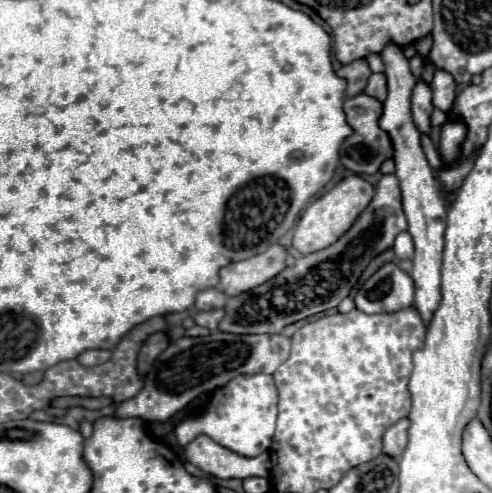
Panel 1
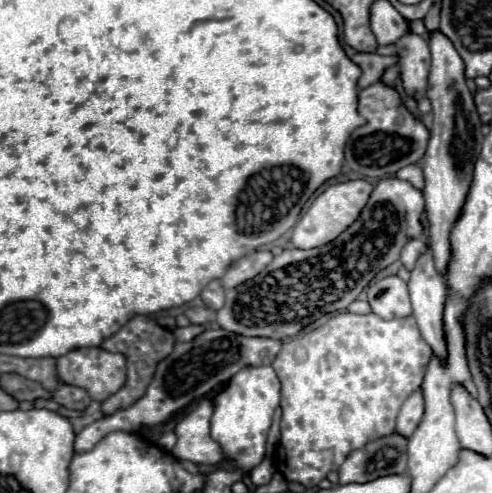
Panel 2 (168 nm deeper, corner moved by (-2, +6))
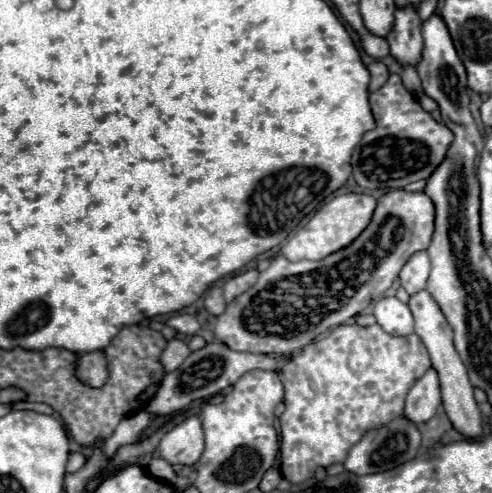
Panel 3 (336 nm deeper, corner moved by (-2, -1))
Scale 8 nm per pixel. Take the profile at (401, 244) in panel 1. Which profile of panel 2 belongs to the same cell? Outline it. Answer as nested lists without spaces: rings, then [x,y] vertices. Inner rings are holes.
[[[421,237],[411,239],[411,241],[403,247],[403,251],[401,251],[401,263],[403,263],[403,267],[405,267],[407,271],[411,271],[411,269],[415,267],[415,261],[417,261],[423,253],[427,253],[427,243],[425,243]]]

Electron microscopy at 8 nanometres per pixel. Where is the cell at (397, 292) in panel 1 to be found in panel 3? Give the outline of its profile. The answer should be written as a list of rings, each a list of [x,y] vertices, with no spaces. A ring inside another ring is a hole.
[[[395,296],[391,298],[381,298],[375,304],[375,318],[377,324],[393,334],[393,336],[409,336],[413,332],[413,316],[407,304],[397,300]]]

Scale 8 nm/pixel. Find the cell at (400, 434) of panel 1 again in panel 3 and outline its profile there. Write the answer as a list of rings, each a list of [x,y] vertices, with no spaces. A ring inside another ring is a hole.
[[[431,368],[407,394],[405,400],[405,410],[403,416],[413,422],[421,424],[433,418],[437,406],[441,404],[441,394],[439,394],[439,378],[437,372]]]

